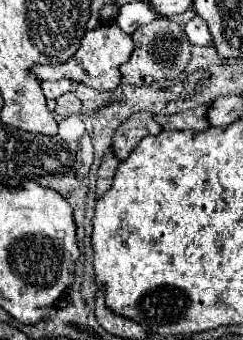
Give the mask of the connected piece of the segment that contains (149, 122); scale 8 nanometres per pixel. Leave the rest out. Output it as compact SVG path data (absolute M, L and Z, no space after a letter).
M139 111L133 113L125 123L121 123L121 127L117 129L115 137L113 137L113 151L119 159L127 159L129 153L135 149L135 145L147 137L147 135L159 135L163 129L161 125L155 121L153 113L149 111Z

